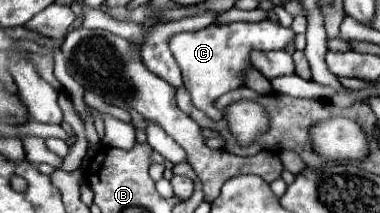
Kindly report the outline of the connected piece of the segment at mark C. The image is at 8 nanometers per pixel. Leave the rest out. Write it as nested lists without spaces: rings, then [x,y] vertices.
[[[265,18],[261,22],[233,22],[221,26],[207,26],[197,32],[185,32],[173,36],[169,48],[183,72],[183,84],[191,94],[193,106],[204,112],[211,120],[215,120],[215,98],[221,94],[243,86],[243,70],[251,66],[249,52],[251,50],[283,50],[287,42],[293,38],[293,30],[283,28],[279,22]]]

